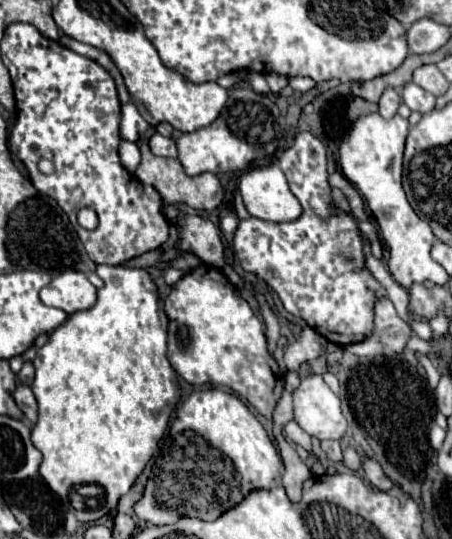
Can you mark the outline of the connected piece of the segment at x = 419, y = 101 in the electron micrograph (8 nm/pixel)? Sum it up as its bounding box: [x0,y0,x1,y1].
[402,83,436,115]

